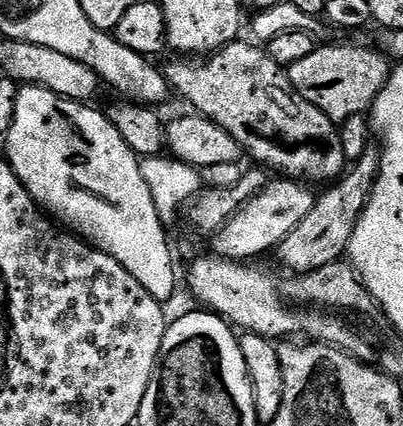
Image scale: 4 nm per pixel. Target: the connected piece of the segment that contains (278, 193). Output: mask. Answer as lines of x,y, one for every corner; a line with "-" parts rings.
284,176
271,180
267,188
263,188
263,192
259,192
259,196
247,200
247,204
243,208
239,208
239,212
235,212
235,216
231,216
229,223
212,239
212,253
219,258
230,258
233,262
248,263
250,260
260,259
257,257
264,250
269,250
269,252
276,251
281,241
307,216
307,212
311,212
315,194
312,194
309,190
312,189
306,183

